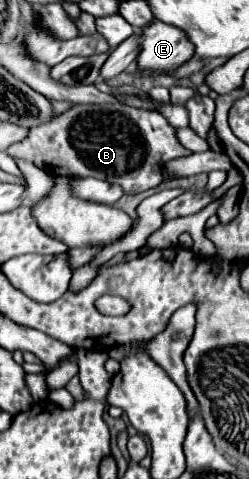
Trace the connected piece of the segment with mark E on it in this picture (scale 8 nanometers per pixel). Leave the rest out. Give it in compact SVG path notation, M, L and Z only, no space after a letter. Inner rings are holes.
M154 20L140 32L140 52L136 58L138 70L150 72L174 72L186 64L194 54L194 46L188 36L170 24Z

